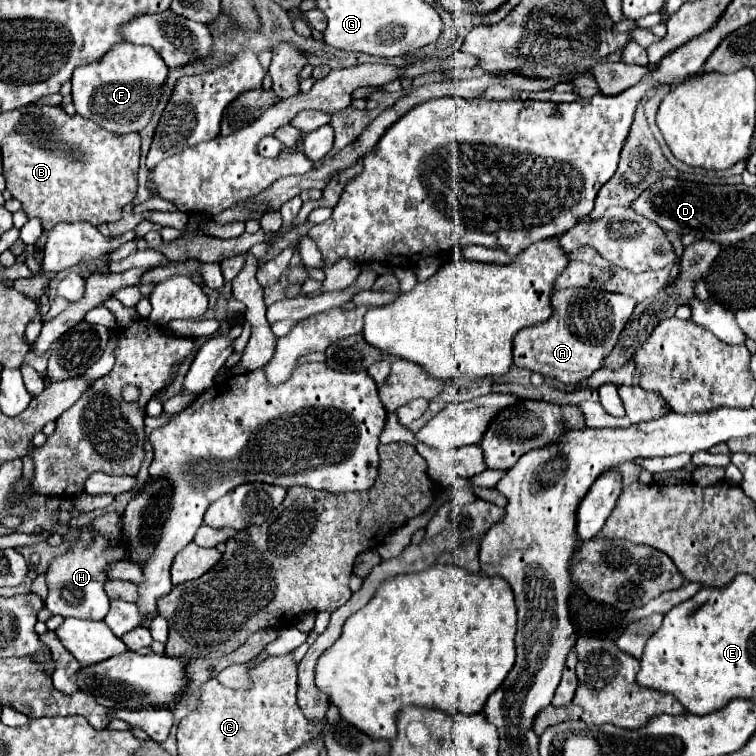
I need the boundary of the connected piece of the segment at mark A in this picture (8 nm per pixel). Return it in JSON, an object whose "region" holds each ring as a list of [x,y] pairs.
{"region":[[[572,288],[568,292],[554,290],[552,294],[552,318],[530,328],[522,328],[514,336],[514,364],[520,368],[528,368],[542,376],[552,376],[562,384],[578,384],[586,380],[592,372],[602,368],[604,358],[612,352],[618,336],[628,322],[636,302],[624,294],[610,294],[598,288]]]}

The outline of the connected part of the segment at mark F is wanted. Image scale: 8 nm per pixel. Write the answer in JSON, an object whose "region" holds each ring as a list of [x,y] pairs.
{"region":[[[120,42],[98,62],[76,68],[72,76],[72,102],[76,114],[96,122],[114,136],[140,132],[150,122],[162,98],[166,76],[168,68],[152,48]]]}

